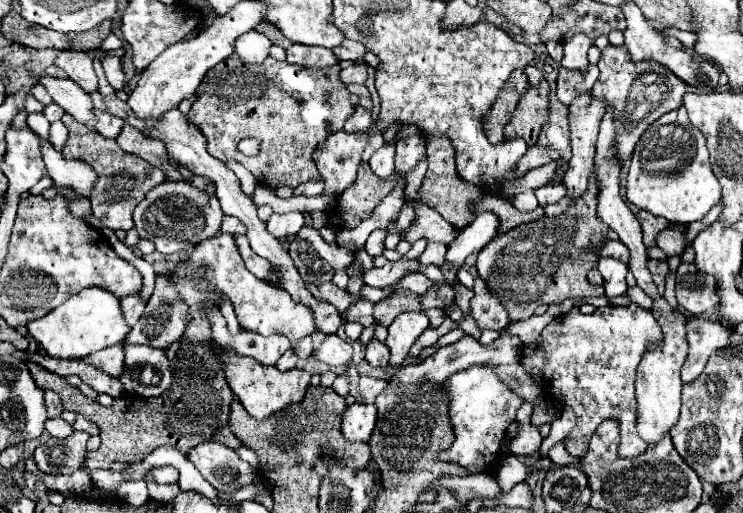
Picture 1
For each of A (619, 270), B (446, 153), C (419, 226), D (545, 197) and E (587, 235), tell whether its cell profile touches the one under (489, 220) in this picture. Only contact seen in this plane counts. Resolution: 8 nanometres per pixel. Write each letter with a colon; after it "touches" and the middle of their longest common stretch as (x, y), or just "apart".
A: apart
B: touches (467, 224)
C: touches (452, 239)
D: apart
E: touches (488, 242)

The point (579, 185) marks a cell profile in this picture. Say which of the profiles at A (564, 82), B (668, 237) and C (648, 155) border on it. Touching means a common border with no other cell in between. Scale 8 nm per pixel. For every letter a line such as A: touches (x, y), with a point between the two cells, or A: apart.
A: touches (578, 96)
B: apart
C: apart

